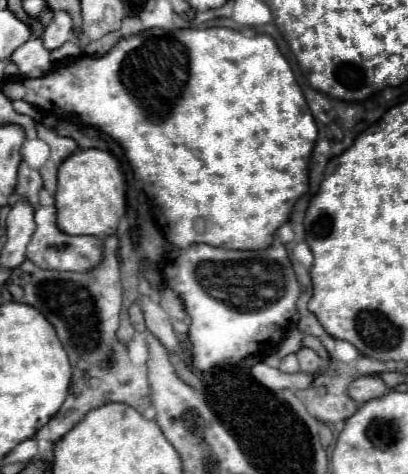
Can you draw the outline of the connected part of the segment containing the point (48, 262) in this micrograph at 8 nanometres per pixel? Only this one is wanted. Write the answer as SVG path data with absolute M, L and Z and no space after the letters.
M38 207L34 213L36 219L36 231L30 239L26 257L36 263L40 269L58 269L58 271L86 271L100 265L104 257L102 239L98 237L74 237L68 233L62 233L56 225L56 209L54 207Z

